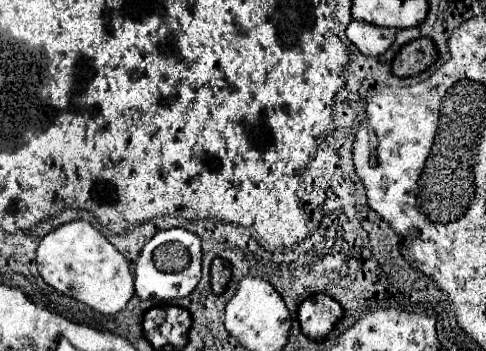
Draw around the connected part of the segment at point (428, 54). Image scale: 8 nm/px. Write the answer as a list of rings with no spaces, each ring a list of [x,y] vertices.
[[[418,38],[400,48],[392,62],[392,74],[396,76],[416,76],[430,68],[438,60],[438,50],[430,38]]]

